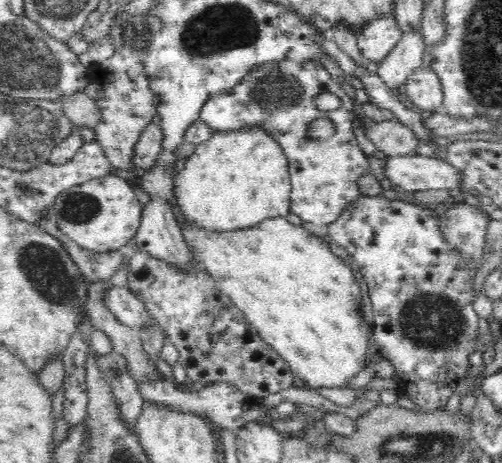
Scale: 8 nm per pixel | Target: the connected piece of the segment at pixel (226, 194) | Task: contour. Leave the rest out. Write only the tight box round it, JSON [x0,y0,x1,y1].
[172,121,292,230]

